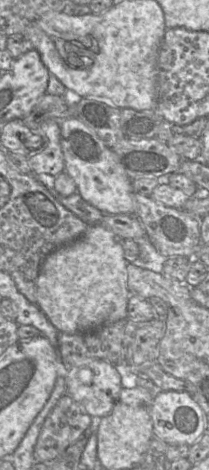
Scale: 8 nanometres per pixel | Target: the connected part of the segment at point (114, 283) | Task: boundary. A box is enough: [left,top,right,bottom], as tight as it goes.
[36,223,129,332]

